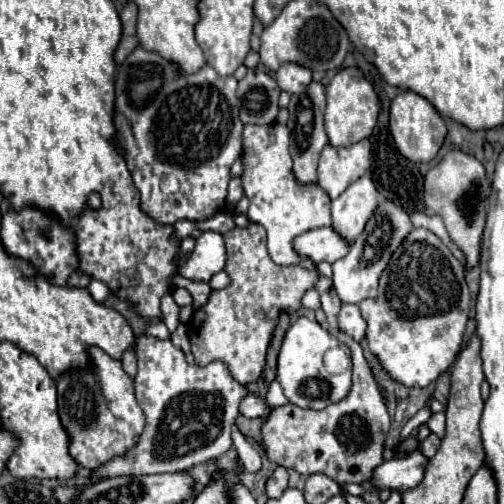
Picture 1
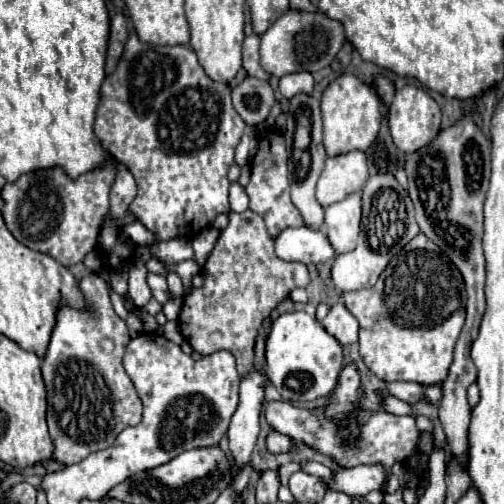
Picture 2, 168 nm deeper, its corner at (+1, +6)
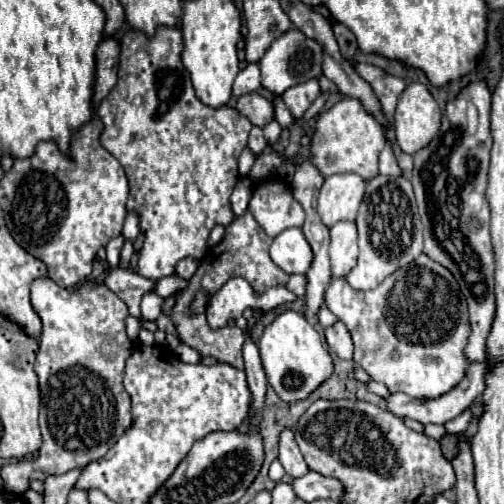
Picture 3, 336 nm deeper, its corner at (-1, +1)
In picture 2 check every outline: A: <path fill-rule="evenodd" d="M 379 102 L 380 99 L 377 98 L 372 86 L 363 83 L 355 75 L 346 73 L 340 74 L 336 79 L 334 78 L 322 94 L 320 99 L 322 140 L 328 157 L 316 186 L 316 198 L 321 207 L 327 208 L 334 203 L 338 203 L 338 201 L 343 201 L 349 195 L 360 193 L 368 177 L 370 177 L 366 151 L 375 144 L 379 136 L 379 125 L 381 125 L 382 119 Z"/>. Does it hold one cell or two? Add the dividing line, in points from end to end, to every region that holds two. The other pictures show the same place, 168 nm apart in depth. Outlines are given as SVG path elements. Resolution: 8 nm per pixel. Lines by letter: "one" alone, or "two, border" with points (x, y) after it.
A: two, border (365, 152), (354, 149), (328, 157)

